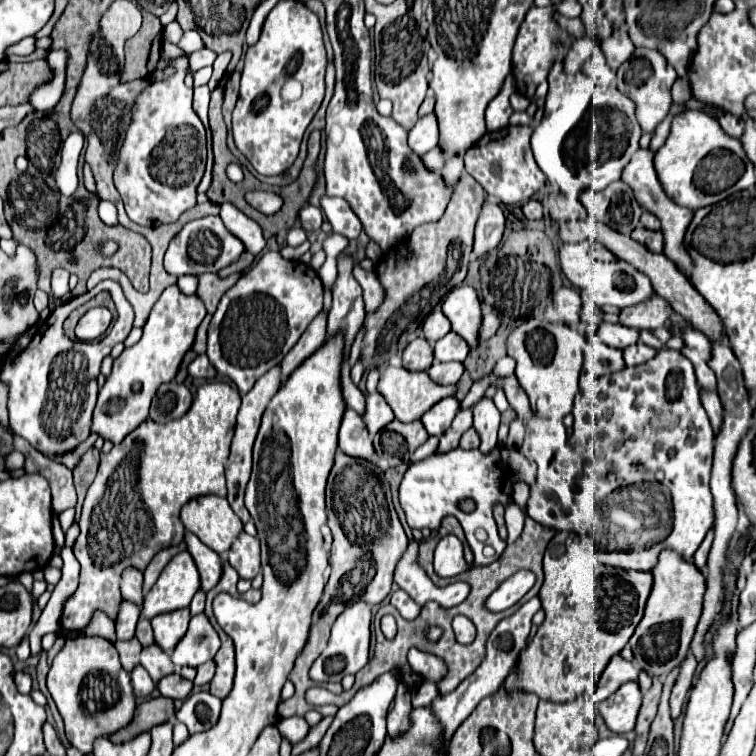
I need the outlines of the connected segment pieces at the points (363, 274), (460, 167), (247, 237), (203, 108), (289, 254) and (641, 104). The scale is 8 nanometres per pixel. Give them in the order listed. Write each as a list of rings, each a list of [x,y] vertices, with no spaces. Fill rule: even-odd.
[[[359,264],[353,268],[353,276],[360,284],[363,291],[366,315],[376,311],[380,302],[384,300],[382,284],[378,282],[378,276],[374,270],[364,270]]]
[[[459,155],[449,157],[441,170],[442,177],[447,186],[453,186],[460,178],[462,172],[465,172],[464,160]]]
[[[222,204],[220,206],[220,218],[228,226],[228,230],[244,244],[244,248],[252,254],[260,254],[266,246],[263,231],[252,218],[248,218],[244,212],[240,212],[234,204]]]
[[[208,86],[194,88],[194,112],[200,116],[200,120],[206,128],[208,128],[208,102],[210,102]]]
[[[306,240],[304,244],[300,244],[298,247],[286,245],[280,250],[280,253],[283,258],[287,260],[298,260],[302,254],[306,254],[306,252],[308,252],[308,248],[310,248],[310,242]]]
[[[636,48],[636,52],[630,56],[630,60],[620,66],[616,84],[622,94],[632,98],[632,102],[636,106],[636,118],[638,118],[638,124],[642,126],[642,132],[654,134],[656,126],[668,116],[670,106],[672,106],[670,88],[676,82],[676,78],[678,78],[678,74],[674,70],[674,66],[670,66],[666,62],[666,58],[662,58],[662,54],[658,54],[658,50]]]

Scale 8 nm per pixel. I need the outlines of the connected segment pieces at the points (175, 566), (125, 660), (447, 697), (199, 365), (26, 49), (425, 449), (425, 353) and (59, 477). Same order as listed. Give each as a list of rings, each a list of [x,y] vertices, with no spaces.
[[[186,550],[178,552],[162,570],[152,590],[146,594],[146,616],[154,618],[162,612],[186,608],[200,588],[200,576],[194,560]]]
[[[136,638],[126,640],[126,642],[116,640],[116,642],[114,642],[114,646],[116,646],[118,654],[120,654],[120,662],[122,662],[124,670],[128,670],[128,672],[130,672],[136,664],[140,664],[140,662],[138,662],[138,654],[142,652],[142,646],[140,646],[140,642],[138,642]]]
[[[534,596],[530,598],[528,602],[524,602],[512,616],[504,618],[496,630],[492,630],[492,634],[488,636],[488,642],[486,642],[486,656],[482,660],[482,664],[476,668],[476,672],[472,672],[466,680],[462,680],[458,684],[458,688],[454,688],[450,694],[444,694],[444,696],[438,696],[430,702],[430,710],[432,714],[436,714],[436,718],[440,720],[440,726],[442,726],[442,732],[444,732],[444,738],[452,738],[452,734],[456,732],[456,728],[468,718],[468,714],[478,706],[478,702],[486,696],[490,696],[492,692],[496,692],[506,676],[516,668],[518,664],[518,658],[520,658],[520,652],[526,648],[528,644],[528,634],[530,634],[530,622],[532,622],[532,616],[540,610],[540,598]]]
[[[202,354],[202,356],[196,356],[196,360],[190,362],[188,374],[194,376],[194,378],[206,378],[206,380],[212,380],[212,378],[216,376],[216,370],[214,370],[214,366],[208,362],[208,356]]]
[[[24,38],[22,42],[16,42],[16,46],[10,46],[10,50],[6,52],[6,56],[12,56],[12,54],[32,54],[34,52],[34,38]]]
[[[430,436],[418,450],[416,454],[412,456],[412,462],[418,462],[418,460],[424,460],[426,456],[432,456],[436,452],[436,446],[438,446],[438,438],[436,436]]]
[[[422,336],[410,342],[402,352],[402,364],[406,370],[428,370],[432,360],[434,360],[432,346]]]
[[[54,462],[54,486],[52,486],[52,508],[60,514],[66,508],[76,506],[76,490],[72,484],[72,472]]]

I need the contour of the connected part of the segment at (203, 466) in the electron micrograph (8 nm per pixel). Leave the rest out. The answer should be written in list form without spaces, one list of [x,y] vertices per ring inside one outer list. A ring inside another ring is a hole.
[[[202,384],[182,418],[166,424],[148,418],[114,446],[108,456],[100,456],[98,474],[82,506],[80,536],[72,548],[82,570],[80,586],[62,612],[64,630],[80,632],[94,610],[102,610],[114,620],[122,602],[122,570],[128,566],[144,570],[160,550],[182,542],[180,508],[190,498],[200,494],[226,496],[224,460],[230,452],[238,408],[240,394],[230,384]]]

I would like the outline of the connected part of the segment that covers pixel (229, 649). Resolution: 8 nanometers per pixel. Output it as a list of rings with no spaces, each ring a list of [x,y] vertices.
[[[216,628],[216,630],[220,634],[222,648],[214,656],[216,674],[210,680],[210,694],[218,696],[218,698],[226,698],[226,694],[230,692],[230,688],[233,686],[235,676],[235,648],[233,641],[230,640],[230,636],[226,636],[220,628]]]

